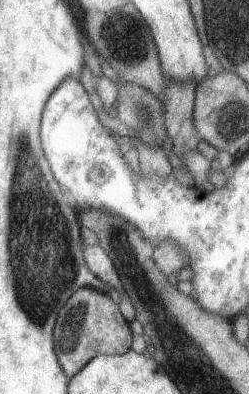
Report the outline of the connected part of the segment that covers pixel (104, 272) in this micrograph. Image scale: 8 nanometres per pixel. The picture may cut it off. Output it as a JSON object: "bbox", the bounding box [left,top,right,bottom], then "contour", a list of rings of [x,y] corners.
{"bbox":[83,243,127,296],"contour":[[[98,243],[93,246],[84,247],[83,256],[87,263],[87,268],[89,268],[99,280],[115,288],[119,294],[123,294],[123,296],[127,294],[112,258],[103,250],[102,245]]]}

